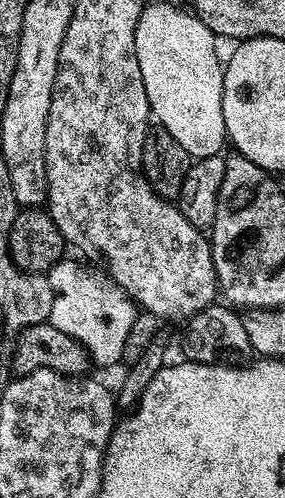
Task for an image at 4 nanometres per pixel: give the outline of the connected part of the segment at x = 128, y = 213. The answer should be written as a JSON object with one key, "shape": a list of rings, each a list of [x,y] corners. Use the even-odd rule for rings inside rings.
{"shape":[[[128,21],[123,25],[93,26],[91,29],[76,29],[68,26],[66,36],[62,40],[62,52],[58,56],[58,72],[56,73],[56,83],[52,89],[50,116],[46,124],[46,148],[44,149],[44,171],[48,181],[46,209],[52,215],[54,224],[65,243],[72,245],[73,242],[74,245],[81,246],[84,250],[93,250],[94,253],[101,254],[108,261],[108,270],[112,273],[111,281],[119,286],[141,311],[148,311],[160,320],[165,320],[165,318],[187,320],[202,308],[213,305],[218,294],[216,270],[212,267],[212,244],[200,228],[187,222],[186,216],[183,215],[178,205],[171,201],[165,201],[157,195],[153,183],[151,181],[148,183],[139,174],[140,157],[144,154],[144,137],[147,139],[150,134],[148,122],[150,123],[148,97],[146,96],[146,88],[142,84],[142,68],[136,59],[136,29],[131,28]],[[184,288],[192,288],[192,294],[196,294],[196,296],[192,296],[192,300],[190,300],[190,296],[184,294],[184,292],[188,292]]]}

